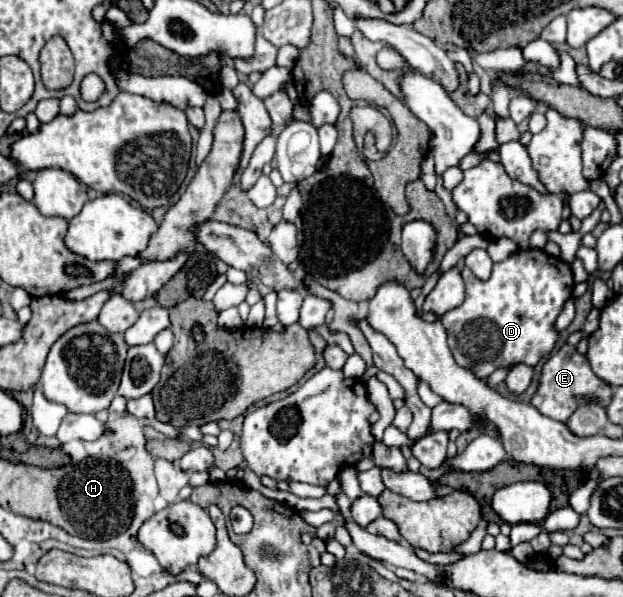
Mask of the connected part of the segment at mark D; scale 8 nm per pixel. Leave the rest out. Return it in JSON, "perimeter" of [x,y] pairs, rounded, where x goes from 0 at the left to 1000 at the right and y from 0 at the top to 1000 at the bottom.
{"perimeter":[[[836,417],[820,430],[814,430],[811,437],[795,441],[785,471],[762,467],[750,447],[740,454],[740,461],[746,471],[746,504],[740,514],[708,531],[708,541],[721,558],[721,585],[727,588],[734,611],[759,621],[766,635],[778,635],[798,615],[804,615],[804,608],[807,615],[823,615],[827,608],[862,611],[875,595],[888,588],[897,568],[897,554],[891,551],[891,534],[904,521],[904,511],[920,487],[920,457],[907,437],[878,427],[868,417],[846,417],[846,420]]]}

